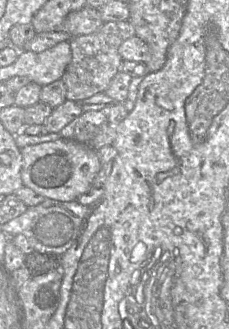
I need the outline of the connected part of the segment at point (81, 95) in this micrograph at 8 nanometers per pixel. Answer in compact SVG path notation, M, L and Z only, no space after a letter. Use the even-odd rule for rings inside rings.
M128 20L107 22L92 34L72 37L70 40L72 60L61 79L66 86L67 100L79 103L105 92L115 75L120 72L123 59L119 54L119 47L133 36L135 29Z

